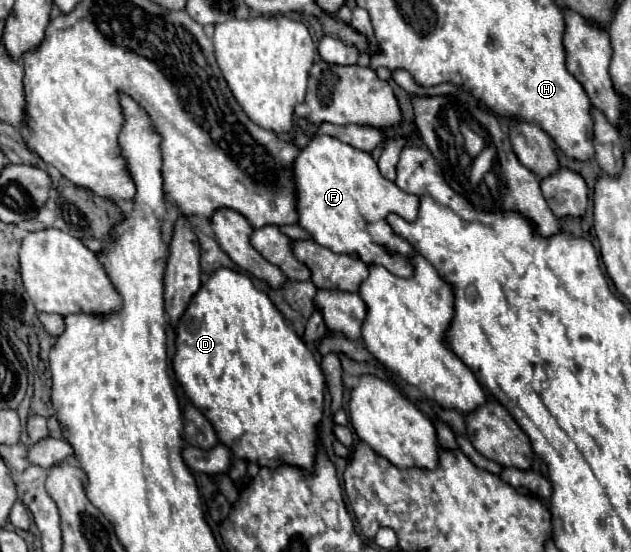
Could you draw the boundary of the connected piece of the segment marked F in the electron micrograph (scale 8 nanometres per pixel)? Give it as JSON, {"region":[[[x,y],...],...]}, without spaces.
{"region":[[[299,130],[295,132],[291,144],[299,150],[299,154],[293,160],[293,182],[297,188],[297,216],[299,216],[297,224],[309,232],[311,240],[339,254],[355,254],[365,264],[381,264],[397,276],[403,276],[403,278],[413,276],[413,266],[409,262],[413,248],[391,230],[385,218],[389,212],[395,212],[403,216],[405,220],[413,222],[417,218],[419,198],[413,194],[401,192],[401,188],[397,188],[395,182],[389,182],[387,178],[383,178],[377,168],[377,162],[371,158],[369,152],[357,150],[333,136],[317,134],[309,138],[305,130]]]}

